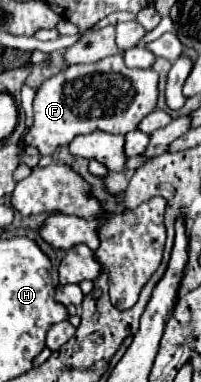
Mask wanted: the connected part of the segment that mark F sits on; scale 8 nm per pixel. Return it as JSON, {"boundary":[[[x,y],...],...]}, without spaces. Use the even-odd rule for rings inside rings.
{"boundary":[[[122,54],[98,60],[94,64],[74,64],[40,84],[34,98],[34,124],[26,136],[26,144],[38,148],[40,156],[46,156],[46,154],[54,154],[58,146],[70,144],[72,138],[80,134],[90,134],[94,130],[102,130],[110,134],[128,134],[138,128],[144,116],[156,110],[156,102],[158,102],[158,74],[154,70],[128,68],[124,64]]]}

